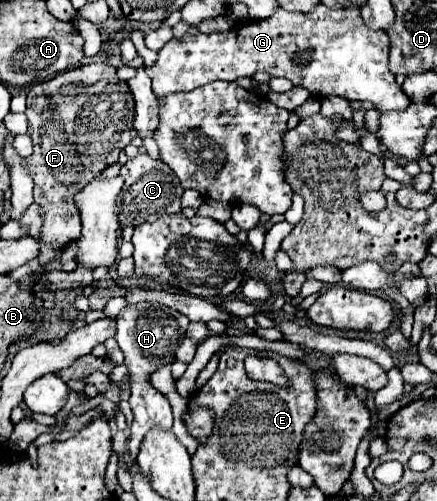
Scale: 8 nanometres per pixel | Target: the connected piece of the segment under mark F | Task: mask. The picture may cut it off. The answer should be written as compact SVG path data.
M92 62L68 70L44 84L32 86L28 90L26 116L28 116L28 134L34 142L34 154L24 162L34 180L34 202L40 206L42 214L42 228L38 240L52 250L62 250L66 244L80 238L82 224L72 200L74 192L80 186L84 186L98 170L114 164L124 146L132 142L130 128L134 120L134 98L128 84L116 78L114 66L104 62Z

